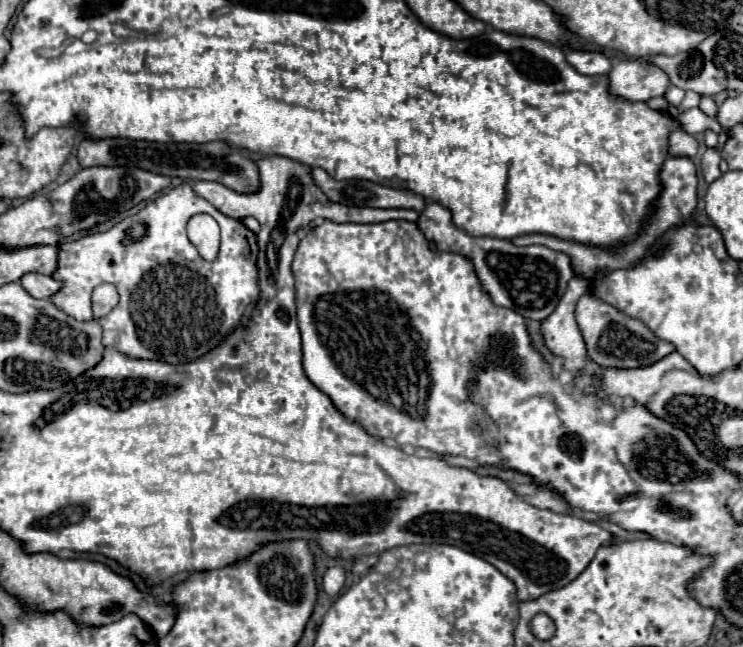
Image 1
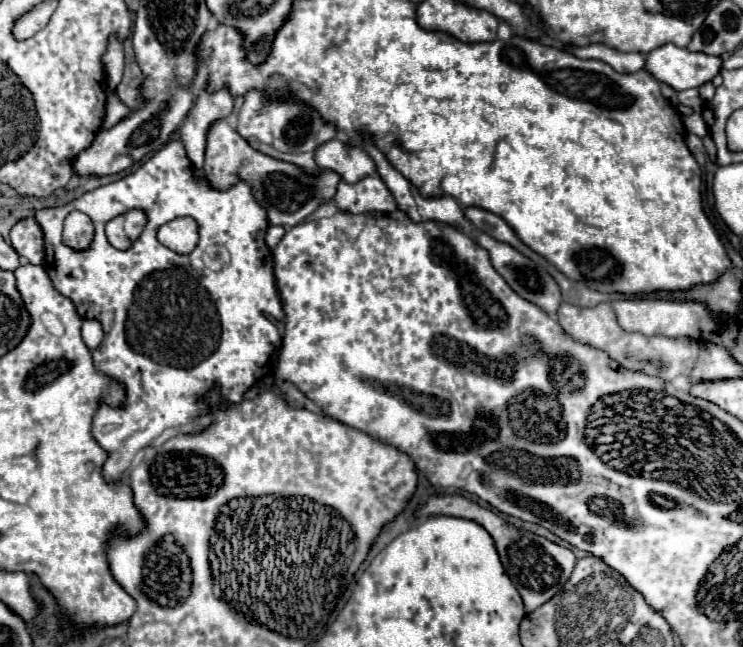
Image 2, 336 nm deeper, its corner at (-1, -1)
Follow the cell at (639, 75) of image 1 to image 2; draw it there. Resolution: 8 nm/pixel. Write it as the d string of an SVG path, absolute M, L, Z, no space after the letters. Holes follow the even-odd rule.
M665 44L649 52L645 70L651 72L659 82L673 86L677 92L687 88L699 88L709 82L721 70L721 56L705 52L691 52L675 44Z

